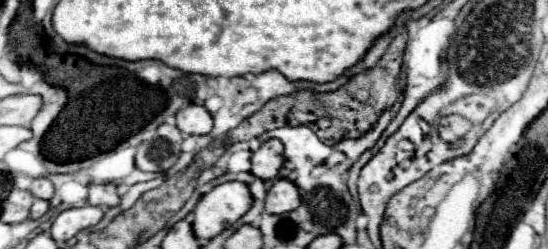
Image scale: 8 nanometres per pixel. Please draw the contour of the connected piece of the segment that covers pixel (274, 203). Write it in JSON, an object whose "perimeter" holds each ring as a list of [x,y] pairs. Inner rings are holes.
{"perimeter":[[[281,178],[267,192],[265,210],[269,214],[285,214],[285,212],[295,210],[299,204],[301,204],[301,198],[299,198],[297,186],[291,180]]]}

